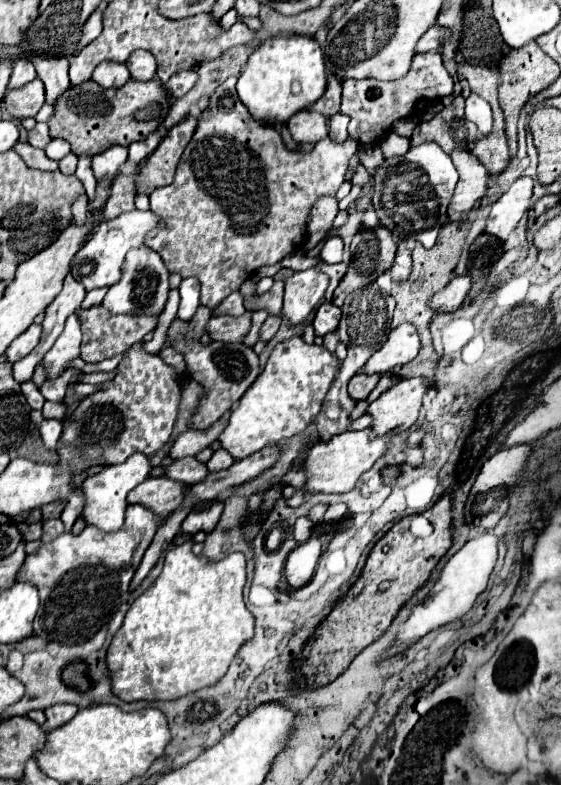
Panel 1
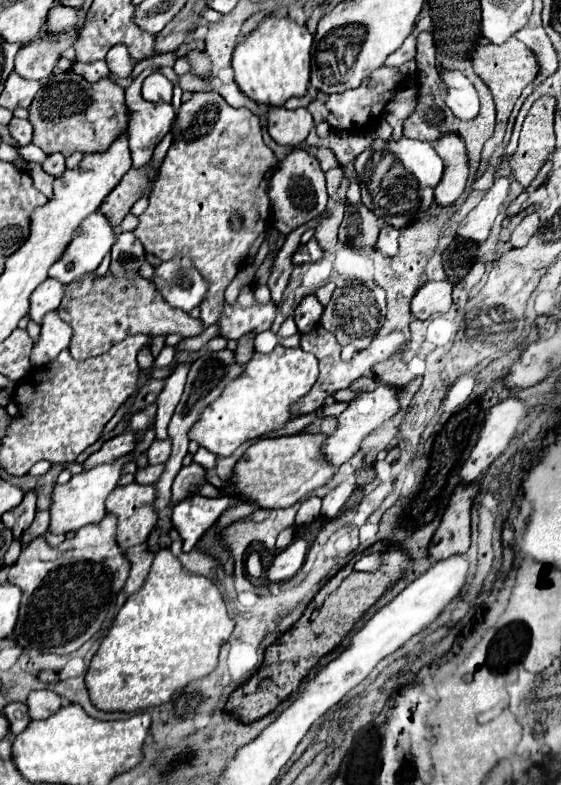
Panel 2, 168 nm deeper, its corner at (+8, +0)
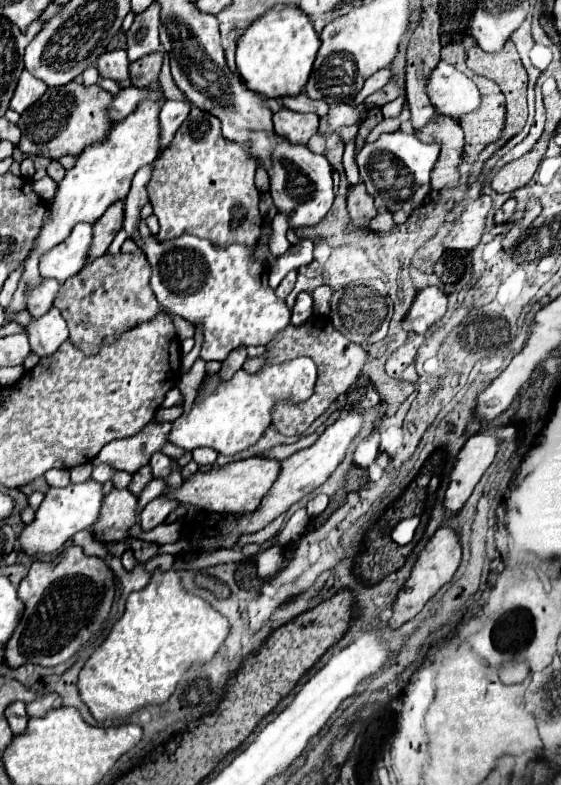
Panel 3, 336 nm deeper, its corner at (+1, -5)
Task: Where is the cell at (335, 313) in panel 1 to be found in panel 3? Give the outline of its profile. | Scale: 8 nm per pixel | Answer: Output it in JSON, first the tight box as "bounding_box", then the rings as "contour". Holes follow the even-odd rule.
{"bounding_box":[292,293,314,325],"contour":[[[300,293],[296,299],[296,305],[292,309],[292,323],[294,325],[304,325],[304,321],[308,321],[308,317],[312,317],[314,307],[312,307],[312,295],[310,293]]]}

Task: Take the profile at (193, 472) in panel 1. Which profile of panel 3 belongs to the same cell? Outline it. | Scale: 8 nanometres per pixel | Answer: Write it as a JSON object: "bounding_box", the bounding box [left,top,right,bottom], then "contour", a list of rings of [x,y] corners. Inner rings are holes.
{"bounding_box":[128,465,154,495],"contour":[[[146,465],[146,467],[142,467],[142,469],[138,469],[138,471],[134,473],[132,483],[128,485],[128,489],[130,489],[134,495],[140,495],[142,489],[144,489],[152,479],[154,479],[154,477],[152,477],[152,469],[150,469],[150,465]]]}

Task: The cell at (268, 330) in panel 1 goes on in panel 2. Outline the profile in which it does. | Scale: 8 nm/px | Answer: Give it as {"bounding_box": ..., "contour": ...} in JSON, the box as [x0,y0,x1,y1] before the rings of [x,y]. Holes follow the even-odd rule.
{"bounding_box":[235,334,255,364],"contour":[[[245,334],[237,340],[237,348],[235,348],[235,360],[241,364],[245,364],[249,360],[249,356],[255,352],[253,350],[253,340],[255,340],[255,334]]]}

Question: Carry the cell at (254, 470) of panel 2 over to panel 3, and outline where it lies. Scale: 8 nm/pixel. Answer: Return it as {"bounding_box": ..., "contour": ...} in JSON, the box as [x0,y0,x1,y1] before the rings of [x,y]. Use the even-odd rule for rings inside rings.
{"bounding_box":[170,457,280,515],"contour":[[[250,457],[242,461],[228,463],[222,469],[212,469],[210,473],[196,473],[180,489],[172,489],[170,495],[178,499],[180,503],[190,503],[198,509],[210,511],[210,513],[232,513],[232,515],[248,515],[254,513],[268,489],[276,483],[276,477],[280,475],[280,461],[272,457]]]}

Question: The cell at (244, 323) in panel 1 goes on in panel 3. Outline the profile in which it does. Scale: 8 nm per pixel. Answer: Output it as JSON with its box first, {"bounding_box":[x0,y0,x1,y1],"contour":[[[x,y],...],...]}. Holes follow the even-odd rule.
{"bounding_box":[54,253,168,355],"contour":[[[126,253],[94,259],[78,275],[62,283],[54,307],[60,309],[68,323],[72,345],[76,345],[84,355],[100,353],[100,347],[114,343],[138,323],[148,323],[160,313],[168,315],[168,311],[158,305],[150,289],[150,263],[146,257]]]}

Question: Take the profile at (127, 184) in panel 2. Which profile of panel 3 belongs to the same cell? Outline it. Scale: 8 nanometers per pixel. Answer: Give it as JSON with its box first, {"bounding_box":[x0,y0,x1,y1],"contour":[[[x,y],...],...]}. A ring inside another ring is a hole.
{"bounding_box":[90,201,124,259],"contour":[[[116,201],[116,205],[112,205],[112,209],[108,209],[108,213],[104,213],[104,217],[100,217],[94,223],[94,241],[90,249],[92,259],[108,251],[112,239],[118,235],[122,225],[124,225],[124,201]]]}

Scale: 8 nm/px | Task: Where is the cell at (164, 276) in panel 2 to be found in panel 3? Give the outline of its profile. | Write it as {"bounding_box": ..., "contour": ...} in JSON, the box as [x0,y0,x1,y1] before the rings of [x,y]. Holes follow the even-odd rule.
{"bounding_box":[134,235,290,361],"contour":[[[140,235],[134,237],[136,245],[142,247],[148,255],[148,263],[152,267],[152,291],[158,299],[158,303],[168,309],[172,315],[180,315],[186,321],[200,325],[204,333],[204,343],[200,357],[204,361],[224,361],[228,353],[240,345],[266,345],[272,341],[272,337],[280,331],[286,329],[290,321],[290,309],[282,299],[274,295],[274,291],[268,285],[268,267],[252,259],[252,247],[244,245],[230,245],[226,249],[216,249],[212,243],[206,239],[194,237],[194,235],[182,235],[174,241],[158,243],[154,237],[148,241],[142,241]]]}

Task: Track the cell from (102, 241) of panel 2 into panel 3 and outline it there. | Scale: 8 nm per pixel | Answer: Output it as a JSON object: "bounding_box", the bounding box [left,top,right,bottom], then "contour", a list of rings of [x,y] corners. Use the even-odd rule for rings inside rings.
{"bounding_box":[40,223,92,283],"contour":[[[80,223],[74,231],[52,251],[40,257],[40,273],[42,277],[52,277],[58,283],[74,277],[84,269],[90,259],[90,245],[92,245],[92,225]]]}

